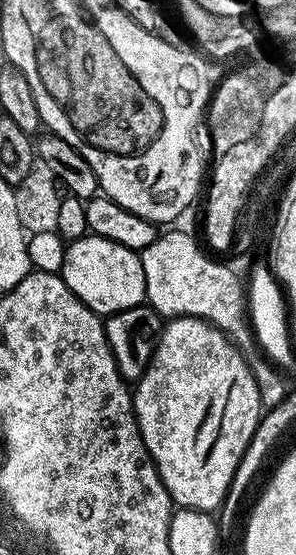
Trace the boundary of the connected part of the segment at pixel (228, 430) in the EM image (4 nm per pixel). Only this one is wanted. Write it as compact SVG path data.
M190 315L173 317L166 323L169 324L162 329L161 336L155 339L153 356L149 359L149 364L143 373L143 377L136 380L135 386L132 388L133 412L137 418L139 433L143 437L143 445L147 449L149 456L153 458L153 464L163 481L163 485L167 489L169 498L173 500L178 508L213 513L225 502L225 496L228 495L229 486L235 477L235 469L239 465L247 445L253 440L253 435L258 431L259 424L262 422L263 408L261 398L259 397L259 389L255 385L255 377L251 373L247 361L240 351L237 350L237 346L233 343L232 339L228 335L223 334L218 327L213 327L209 323L204 323L202 319L196 319Z

